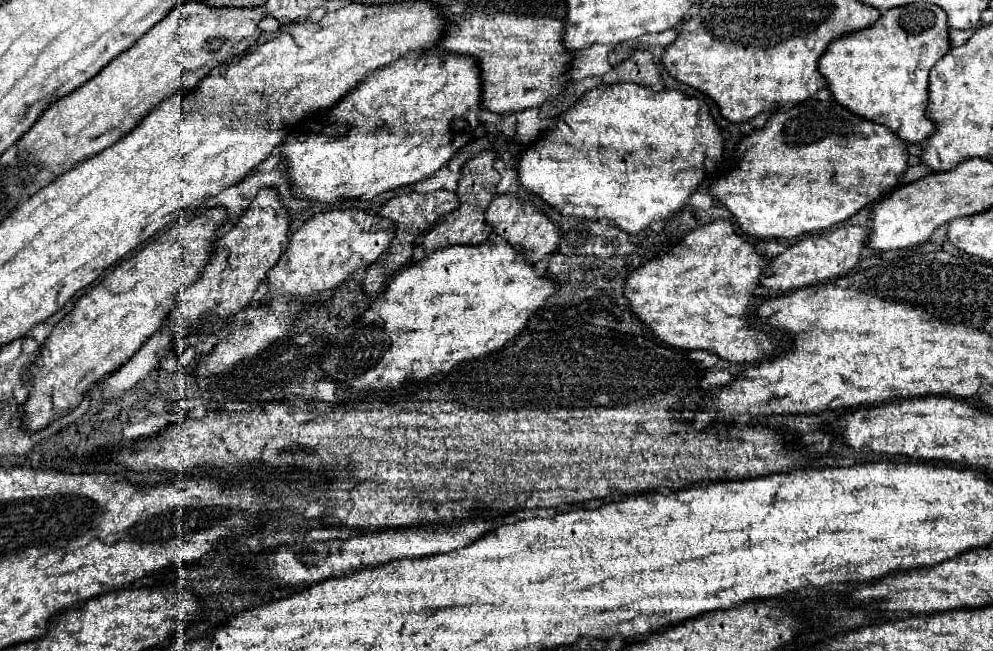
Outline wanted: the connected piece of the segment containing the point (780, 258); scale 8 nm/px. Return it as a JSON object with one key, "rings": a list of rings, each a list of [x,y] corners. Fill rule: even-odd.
{"rings":[[[850,224],[808,234],[802,240],[788,246],[786,252],[778,254],[776,258],[768,262],[768,268],[760,276],[760,286],[772,292],[788,292],[788,290],[796,290],[804,286],[816,286],[818,282],[826,284],[834,280],[836,276],[850,272],[860,262],[860,252],[866,248],[864,246],[866,234],[868,234],[868,228],[850,226]]]}

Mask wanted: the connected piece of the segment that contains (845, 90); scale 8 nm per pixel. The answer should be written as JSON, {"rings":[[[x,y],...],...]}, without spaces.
{"rings":[[[924,2],[906,4],[886,10],[872,26],[852,34],[844,34],[844,38],[840,36],[838,40],[834,40],[820,56],[818,72],[826,80],[826,88],[832,94],[834,102],[838,102],[840,106],[844,106],[846,110],[850,110],[860,118],[888,126],[904,142],[920,144],[930,136],[930,130],[934,130],[934,124],[926,118],[928,72],[948,52],[950,42],[944,10]]]}

